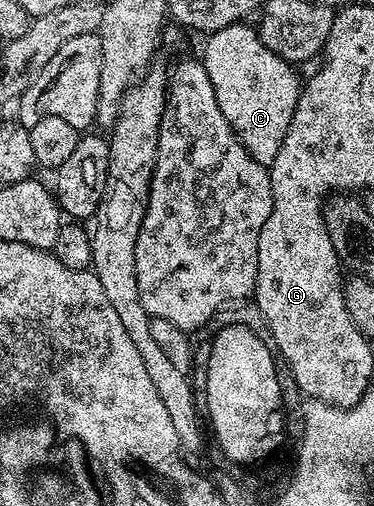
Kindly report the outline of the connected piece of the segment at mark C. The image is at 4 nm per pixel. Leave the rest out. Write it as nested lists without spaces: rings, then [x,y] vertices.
[[[246,22],[229,24],[227,28],[209,33],[205,37],[206,49],[200,53],[200,59],[208,70],[212,90],[216,90],[216,102],[220,106],[220,114],[228,118],[228,126],[232,126],[238,141],[245,146],[248,154],[256,158],[256,162],[269,166],[284,142],[284,134],[288,134],[288,126],[298,105],[300,77],[295,65],[272,54],[272,50],[268,50],[268,46],[264,46],[264,42],[258,37],[257,31],[248,25]]]

